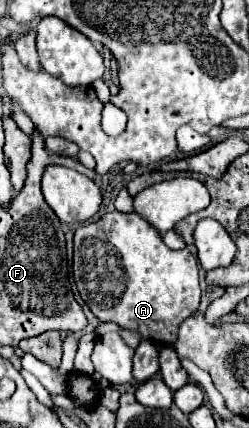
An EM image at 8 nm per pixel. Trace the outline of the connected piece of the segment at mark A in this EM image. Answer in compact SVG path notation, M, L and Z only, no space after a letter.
M108 212L96 222L78 226L74 232L74 282L92 314L102 322L114 322L124 330L138 332L142 338L152 340L156 344L172 344L178 336L180 324L198 310L198 278L200 276L196 258L186 248L170 250L162 242L160 234L136 212Z

